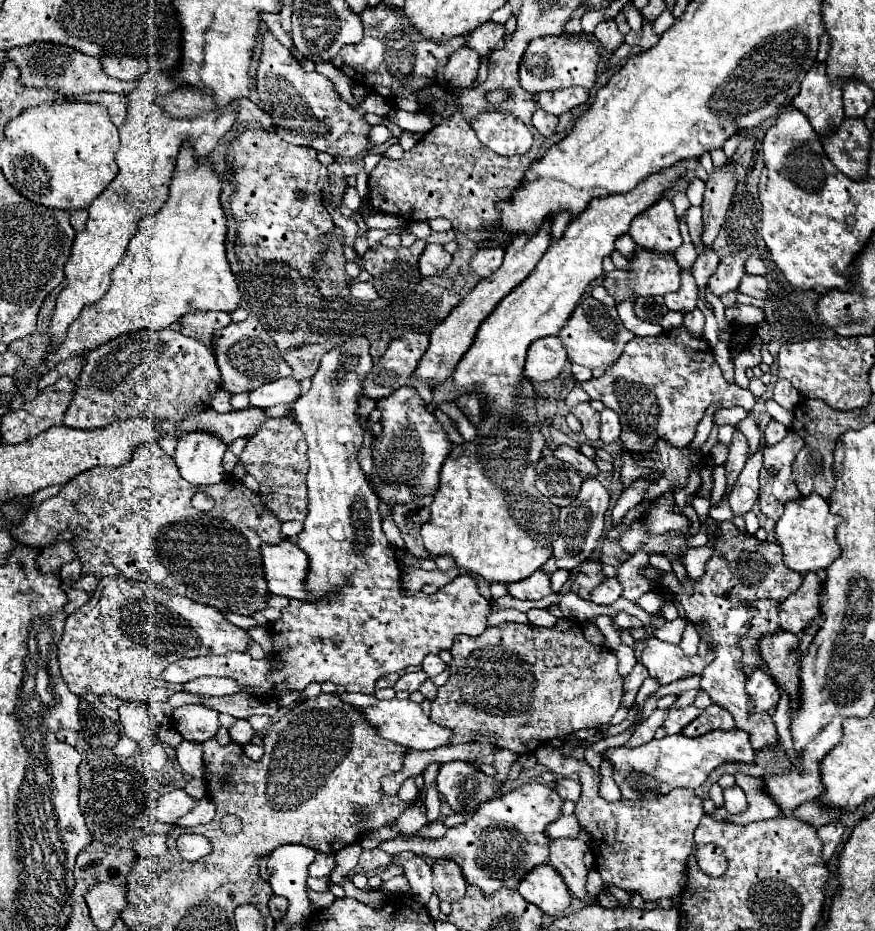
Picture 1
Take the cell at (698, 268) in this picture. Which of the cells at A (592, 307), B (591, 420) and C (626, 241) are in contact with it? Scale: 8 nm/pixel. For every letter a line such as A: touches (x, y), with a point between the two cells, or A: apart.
A: apart
B: apart
C: apart

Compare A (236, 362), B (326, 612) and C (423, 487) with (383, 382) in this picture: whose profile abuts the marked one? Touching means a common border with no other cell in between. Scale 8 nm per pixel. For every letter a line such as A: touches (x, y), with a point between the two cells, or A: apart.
A: apart
B: touches (365, 378)
C: touches (393, 391)

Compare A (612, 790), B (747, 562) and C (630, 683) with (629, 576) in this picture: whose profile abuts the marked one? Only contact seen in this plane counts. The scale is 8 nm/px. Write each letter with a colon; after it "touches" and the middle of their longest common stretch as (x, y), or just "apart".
A: apart
B: touches (646, 577)
C: apart

